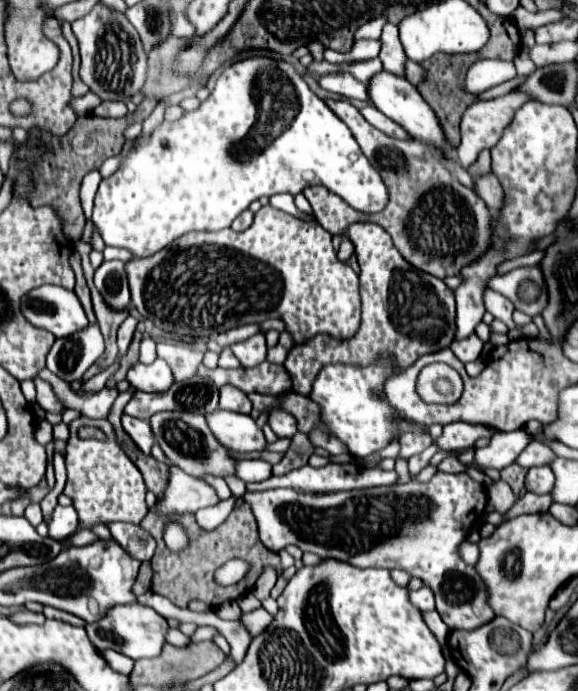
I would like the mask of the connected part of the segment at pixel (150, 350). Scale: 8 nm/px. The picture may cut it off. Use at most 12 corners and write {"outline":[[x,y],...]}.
{"outline":[[150,337],[140,344],[139,360],[152,363],[156,359],[156,343]]}

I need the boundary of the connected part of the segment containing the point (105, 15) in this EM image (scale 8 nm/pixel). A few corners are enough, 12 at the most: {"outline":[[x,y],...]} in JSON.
{"outline":[[124,13],[72,23],[80,79],[102,101],[146,83],[148,55]]}

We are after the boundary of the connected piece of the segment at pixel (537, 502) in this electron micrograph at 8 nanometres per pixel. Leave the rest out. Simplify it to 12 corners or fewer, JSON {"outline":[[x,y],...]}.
{"outline":[[527,492],[506,513],[512,519],[520,513],[548,511],[550,495]]}

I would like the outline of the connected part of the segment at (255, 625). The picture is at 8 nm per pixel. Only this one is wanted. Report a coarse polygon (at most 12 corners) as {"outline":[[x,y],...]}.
{"outline":[[264,607],[242,613],[242,625],[252,637],[272,623]]}

